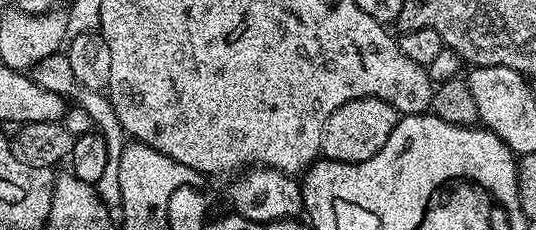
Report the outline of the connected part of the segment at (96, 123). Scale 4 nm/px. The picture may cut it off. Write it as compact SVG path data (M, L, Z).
M62 52L50 55L35 65L32 69L32 79L40 87L52 93L58 93L67 100L76 100L77 104L88 114L93 122L91 125L104 138L105 145L108 146L108 164L104 168L104 176L100 178L100 182L96 186L98 196L108 206L121 205L122 195L120 194L119 158L126 145L126 135L123 127L120 126L115 108L112 106L109 97L99 90L94 90L84 86L82 83L78 83L71 69L70 60Z

